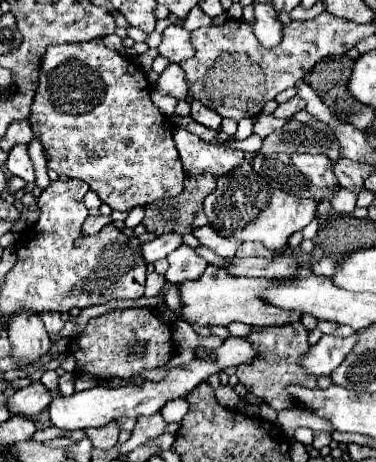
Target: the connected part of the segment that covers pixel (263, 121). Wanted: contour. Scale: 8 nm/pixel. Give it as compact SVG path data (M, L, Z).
M259 114L259 116L255 118L255 128L253 128L253 132L259 134L261 138L265 138L265 136L269 136L271 132L275 132L275 130L279 130L279 128L283 128L283 126L285 126L285 120L275 118L273 114L271 114L271 116Z

